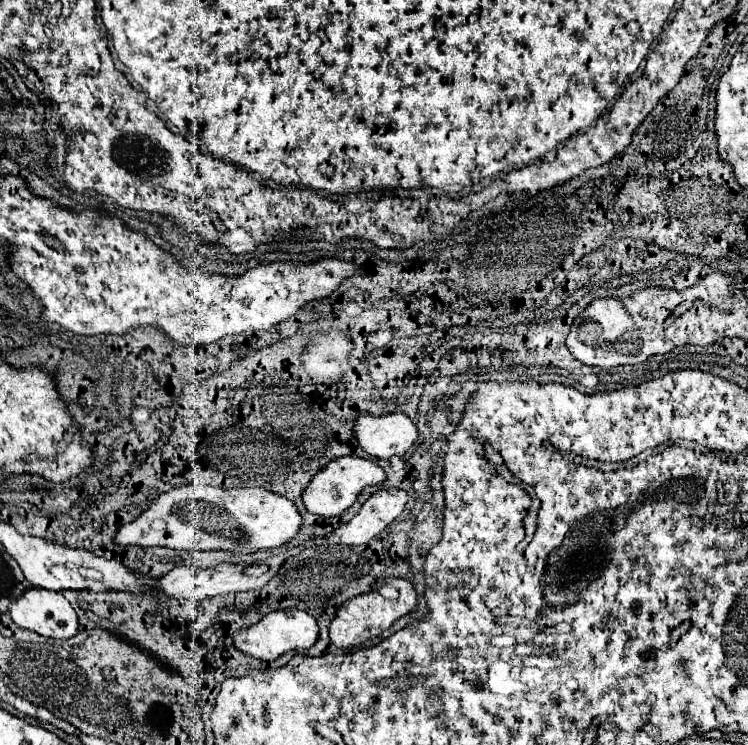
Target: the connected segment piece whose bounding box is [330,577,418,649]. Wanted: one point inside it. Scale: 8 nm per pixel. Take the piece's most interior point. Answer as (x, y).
(367, 616)

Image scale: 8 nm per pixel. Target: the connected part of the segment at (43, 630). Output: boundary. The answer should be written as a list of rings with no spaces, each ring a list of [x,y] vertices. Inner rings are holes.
[[[28,589],[12,607],[12,621],[42,637],[70,639],[78,633],[78,615],[62,593]]]

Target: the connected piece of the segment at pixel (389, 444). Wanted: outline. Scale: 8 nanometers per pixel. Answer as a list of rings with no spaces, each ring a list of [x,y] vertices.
[[[388,413],[382,417],[362,415],[362,417],[358,417],[358,423],[354,427],[354,435],[356,435],[360,447],[376,459],[402,457],[418,441],[418,429],[406,413]]]

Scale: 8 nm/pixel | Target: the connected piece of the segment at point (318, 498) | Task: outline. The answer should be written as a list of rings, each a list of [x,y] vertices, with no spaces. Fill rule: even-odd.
[[[348,455],[348,457],[342,457],[342,459],[336,459],[332,463],[328,463],[328,467],[324,467],[310,481],[310,485],[304,489],[304,505],[314,515],[338,517],[358,499],[358,495],[368,485],[380,485],[384,479],[386,479],[386,473],[376,461],[364,459],[364,457],[356,457],[356,455]]]

